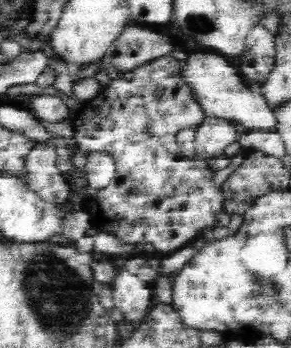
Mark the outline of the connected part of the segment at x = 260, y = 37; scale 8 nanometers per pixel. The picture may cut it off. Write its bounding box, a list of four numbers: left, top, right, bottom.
[239,24,274,82]

